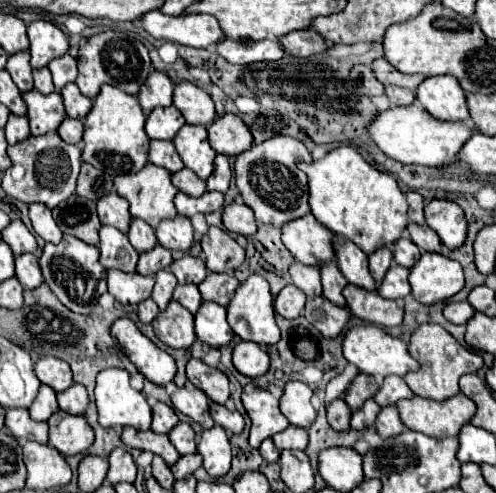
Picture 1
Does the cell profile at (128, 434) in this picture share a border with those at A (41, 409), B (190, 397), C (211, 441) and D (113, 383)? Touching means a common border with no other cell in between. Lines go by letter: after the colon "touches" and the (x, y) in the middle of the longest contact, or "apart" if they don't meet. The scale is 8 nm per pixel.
A: apart
B: apart
C: apart
D: touches (135, 428)

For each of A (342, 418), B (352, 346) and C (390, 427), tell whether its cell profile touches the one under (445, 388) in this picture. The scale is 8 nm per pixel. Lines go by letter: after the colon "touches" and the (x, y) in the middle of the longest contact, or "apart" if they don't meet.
A: apart
B: touches (414, 358)
C: apart

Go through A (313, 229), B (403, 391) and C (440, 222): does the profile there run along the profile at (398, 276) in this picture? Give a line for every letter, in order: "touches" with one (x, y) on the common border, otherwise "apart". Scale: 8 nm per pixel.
A: apart
B: apart
C: apart

